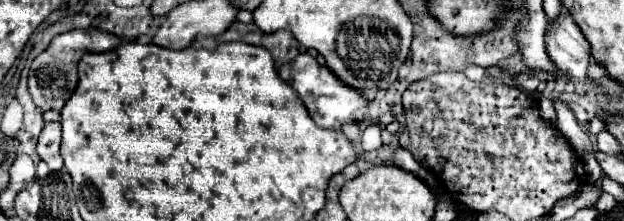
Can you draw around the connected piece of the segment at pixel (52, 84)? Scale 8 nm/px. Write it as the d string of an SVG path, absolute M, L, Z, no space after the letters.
M70 30L64 34L58 34L58 38L54 38L50 42L50 46L32 62L30 66L30 78L28 78L28 88L30 94L34 98L34 102L38 102L38 106L42 110L62 110L64 104L70 100L70 96L74 94L76 86L78 86L78 62L86 52L108 52L118 48L122 42L122 38L118 38L112 32L104 32L104 30Z

